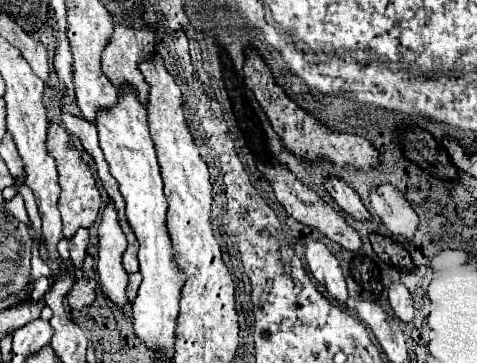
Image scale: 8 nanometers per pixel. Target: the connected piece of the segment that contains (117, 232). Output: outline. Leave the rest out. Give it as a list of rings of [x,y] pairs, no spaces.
[[[108,203],[100,223],[98,281],[102,285],[102,291],[122,309],[128,305],[128,297],[126,297],[128,273],[122,267],[124,249],[126,249],[126,237],[118,225],[118,215],[114,205]]]

